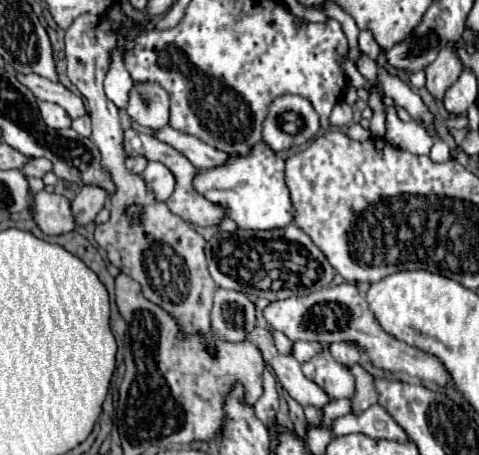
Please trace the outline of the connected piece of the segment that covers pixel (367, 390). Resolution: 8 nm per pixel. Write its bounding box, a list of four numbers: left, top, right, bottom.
[351,364,377,414]

